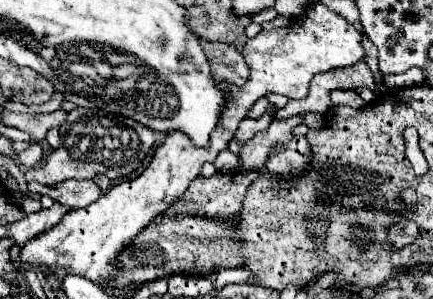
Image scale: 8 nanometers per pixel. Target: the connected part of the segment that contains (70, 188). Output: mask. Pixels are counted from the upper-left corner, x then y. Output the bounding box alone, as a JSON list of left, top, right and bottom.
[47,180,103,208]

